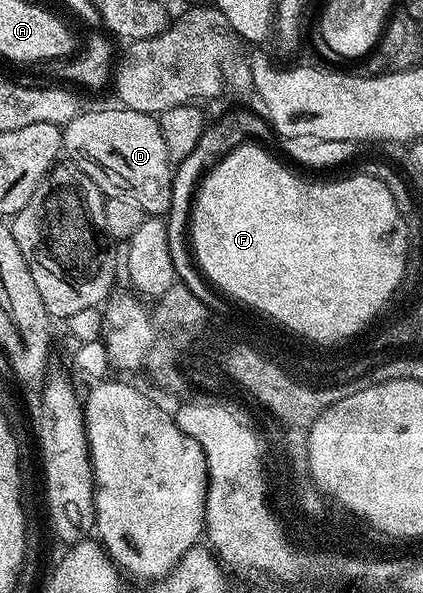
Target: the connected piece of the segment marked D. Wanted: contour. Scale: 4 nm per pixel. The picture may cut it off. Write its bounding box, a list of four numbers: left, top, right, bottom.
[62,106,173,217]

